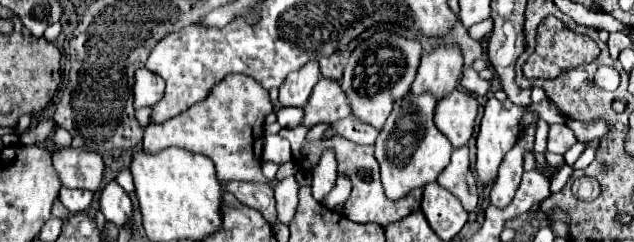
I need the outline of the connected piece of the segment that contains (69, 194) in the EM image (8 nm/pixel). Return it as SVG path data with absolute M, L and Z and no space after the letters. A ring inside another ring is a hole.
M62 188L60 190L60 202L72 212L78 214L82 210L86 210L92 202L94 194L90 190L70 190L70 188Z

